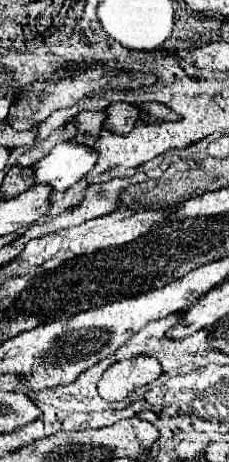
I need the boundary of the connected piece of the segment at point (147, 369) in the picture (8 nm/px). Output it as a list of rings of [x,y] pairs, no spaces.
[[[137,356],[121,360],[105,370],[99,380],[99,394],[105,400],[123,400],[137,386],[145,386],[161,376],[161,364],[153,356]]]

